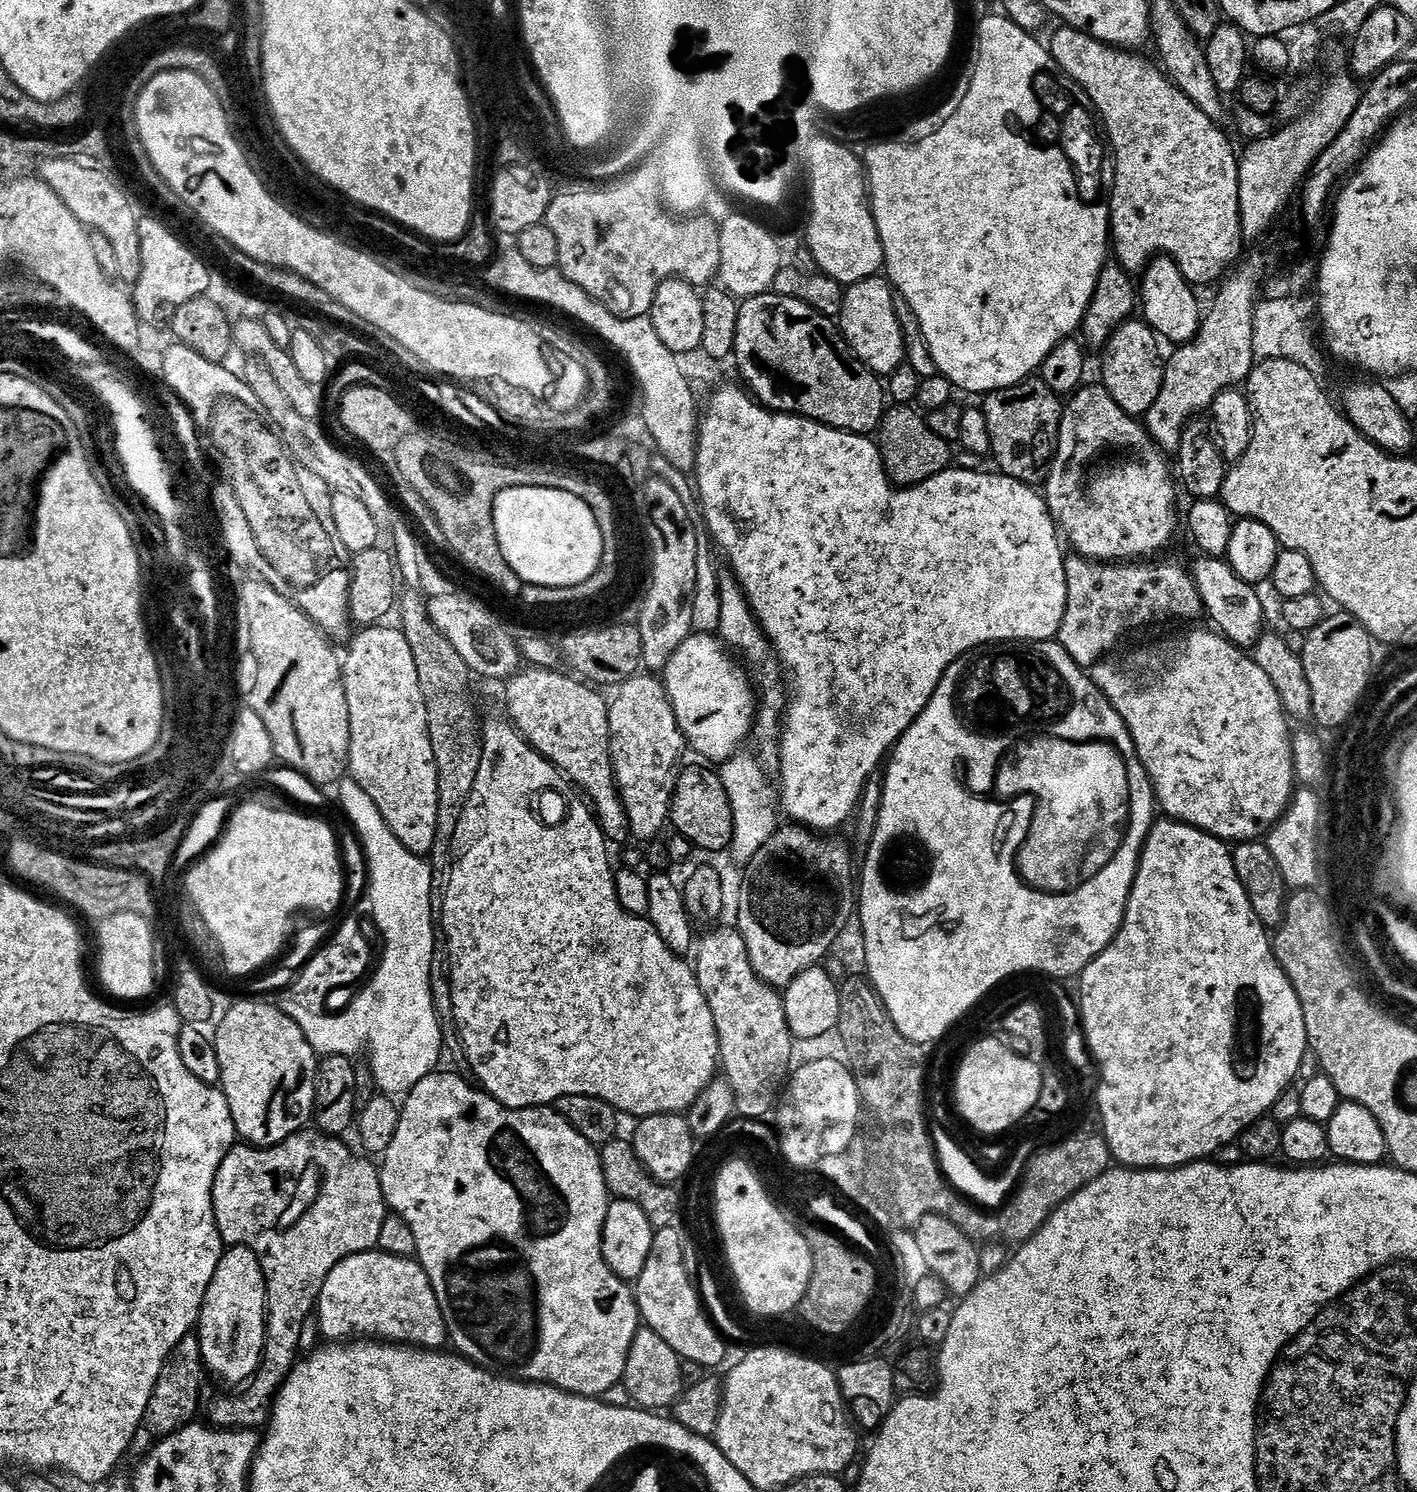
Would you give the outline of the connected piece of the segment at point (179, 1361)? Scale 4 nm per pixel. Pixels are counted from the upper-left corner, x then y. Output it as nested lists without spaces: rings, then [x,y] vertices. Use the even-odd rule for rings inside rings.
[[[196,1334],[186,1335],[182,1338],[182,1342],[178,1342],[178,1346],[174,1346],[174,1350],[162,1366],[162,1374],[158,1374],[158,1382],[154,1386],[154,1394],[148,1403],[144,1420],[132,1440],[133,1453],[147,1453],[156,1441],[166,1439],[170,1434],[174,1434],[197,1419],[196,1411],[199,1408],[201,1411],[202,1408],[200,1391],[204,1388],[204,1376],[206,1377],[206,1369],[200,1349],[200,1337]]]

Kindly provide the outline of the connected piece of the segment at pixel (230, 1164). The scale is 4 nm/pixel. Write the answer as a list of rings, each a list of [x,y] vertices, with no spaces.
[[[301,1130],[292,1136],[287,1136],[281,1144],[275,1144],[273,1148],[253,1148],[251,1146],[234,1146],[225,1155],[223,1162],[218,1166],[218,1174],[216,1181],[212,1187],[212,1205],[214,1206],[214,1214],[216,1215],[216,1225],[220,1231],[220,1237],[229,1245],[235,1246],[241,1244],[251,1250],[258,1258],[258,1262],[264,1271],[266,1278],[266,1286],[268,1287],[268,1311],[266,1313],[266,1327],[264,1330],[264,1353],[260,1359],[260,1365],[255,1376],[247,1381],[239,1389],[237,1396],[216,1396],[212,1401],[207,1401],[206,1412],[208,1408],[208,1417],[206,1417],[209,1425],[218,1428],[243,1428],[245,1430],[260,1430],[267,1425],[270,1419],[272,1402],[276,1398],[284,1379],[288,1377],[289,1372],[298,1362],[299,1334],[302,1331],[303,1320],[313,1313],[316,1301],[320,1298],[320,1291],[326,1282],[326,1278],[330,1274],[330,1270],[334,1270],[334,1266],[338,1266],[338,1262],[342,1262],[348,1256],[353,1256],[359,1252],[371,1252],[376,1248],[378,1242],[378,1233],[382,1230],[382,1222],[386,1215],[386,1205],[384,1203],[384,1195],[382,1194],[382,1186],[380,1185],[380,1170],[374,1163],[371,1164],[369,1157],[364,1154],[355,1156],[346,1145],[343,1139],[333,1138],[319,1130]]]

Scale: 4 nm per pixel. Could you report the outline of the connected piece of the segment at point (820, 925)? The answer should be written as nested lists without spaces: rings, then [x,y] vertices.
[[[788,826],[792,828],[777,827],[776,833],[766,842],[766,846],[762,846],[762,850],[758,850],[758,854],[754,854],[752,860],[747,861],[744,872],[744,893],[740,896],[740,909],[736,912],[736,920],[738,931],[741,938],[745,940],[746,950],[748,951],[750,966],[753,967],[754,974],[758,979],[764,980],[765,983],[777,990],[784,990],[794,982],[796,976],[802,974],[810,967],[819,965],[831,953],[834,946],[834,940],[842,934],[850,918],[858,908],[858,880],[854,875],[852,877],[852,852],[840,840],[835,840],[832,834],[813,834],[811,831],[805,830],[800,826]]]

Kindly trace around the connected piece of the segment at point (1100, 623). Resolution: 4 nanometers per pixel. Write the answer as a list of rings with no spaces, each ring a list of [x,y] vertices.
[[[1075,554],[1065,559],[1066,602],[1062,626],[1058,629],[1058,642],[1075,664],[1095,665],[1113,651],[1111,648],[1119,642],[1120,636],[1126,635],[1131,628],[1140,628],[1143,624],[1160,624],[1163,620],[1196,620],[1202,616],[1204,603],[1192,580],[1191,571],[1187,567],[1183,568],[1176,560],[1160,559],[1151,562],[1101,562]]]

